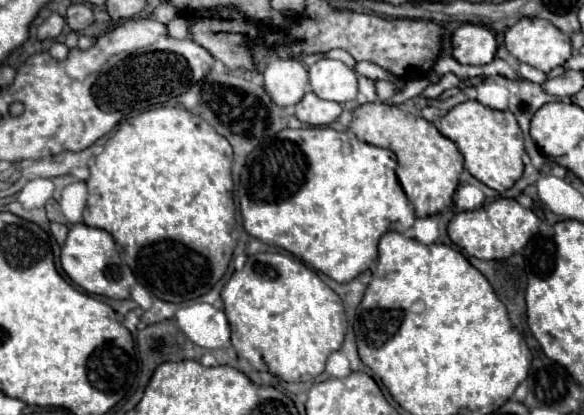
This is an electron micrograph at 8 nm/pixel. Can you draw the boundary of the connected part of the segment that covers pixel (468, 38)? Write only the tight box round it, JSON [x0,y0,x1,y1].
[453,24,497,66]

